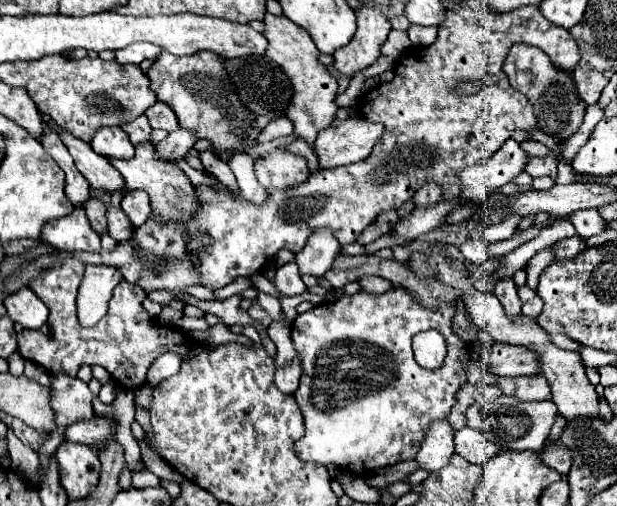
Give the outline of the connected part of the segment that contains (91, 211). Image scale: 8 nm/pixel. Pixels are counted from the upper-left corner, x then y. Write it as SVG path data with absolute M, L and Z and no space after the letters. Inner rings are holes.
M90 198L86 204L84 204L84 210L86 210L86 216L90 220L90 226L94 232L98 232L100 236L108 232L106 228L106 206L96 200L96 198Z

